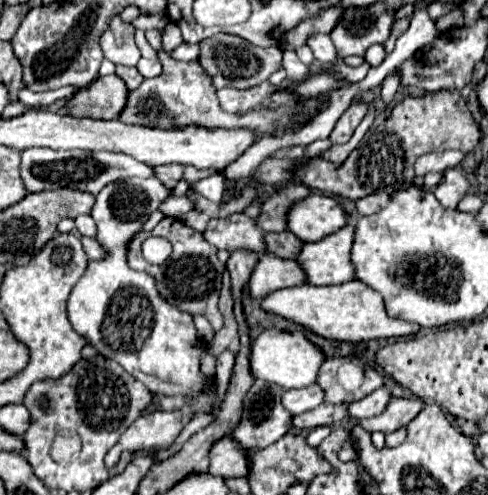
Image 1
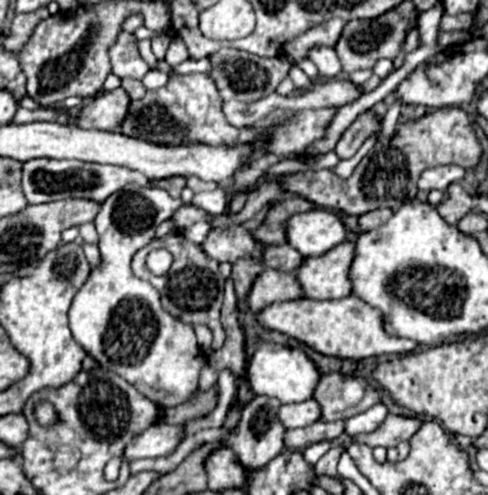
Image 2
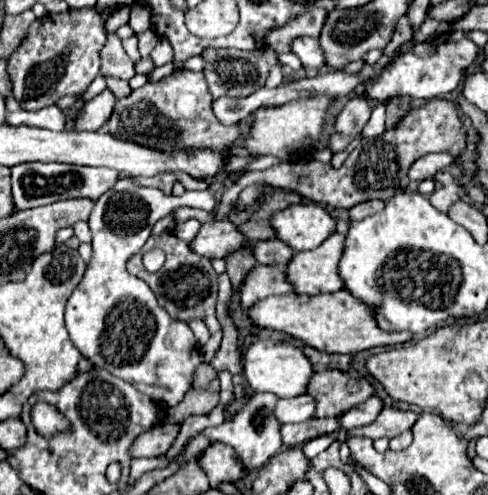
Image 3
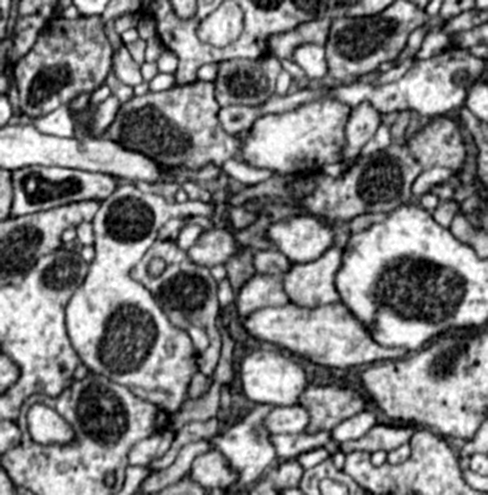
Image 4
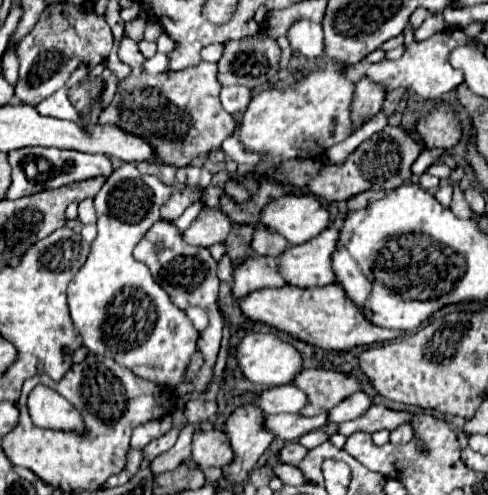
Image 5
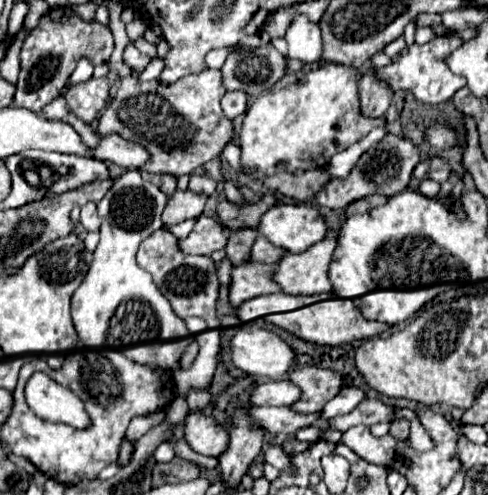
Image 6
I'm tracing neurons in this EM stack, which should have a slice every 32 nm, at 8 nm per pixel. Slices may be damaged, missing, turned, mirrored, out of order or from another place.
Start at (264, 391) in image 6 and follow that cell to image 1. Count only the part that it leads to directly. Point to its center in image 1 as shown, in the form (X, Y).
(297, 401)

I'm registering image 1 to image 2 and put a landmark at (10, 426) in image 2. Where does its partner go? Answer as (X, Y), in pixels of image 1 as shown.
(9, 416)

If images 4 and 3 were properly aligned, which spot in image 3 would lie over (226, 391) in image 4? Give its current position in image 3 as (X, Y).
(227, 382)

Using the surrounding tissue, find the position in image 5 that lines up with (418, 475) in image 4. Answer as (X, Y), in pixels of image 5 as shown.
(420, 455)

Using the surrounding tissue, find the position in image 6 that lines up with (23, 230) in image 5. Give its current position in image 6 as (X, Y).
(25, 239)

